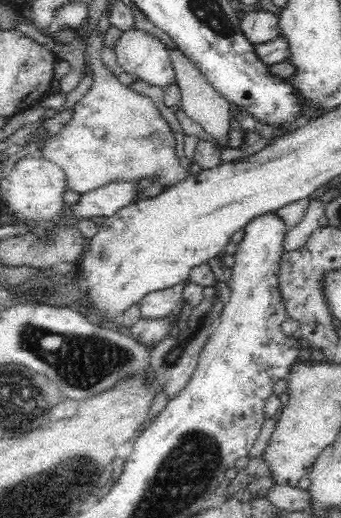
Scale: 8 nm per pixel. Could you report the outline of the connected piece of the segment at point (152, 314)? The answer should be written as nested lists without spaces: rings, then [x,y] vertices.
[[[184,283],[168,287],[162,291],[150,293],[140,301],[139,309],[142,318],[163,318],[174,311],[183,299]]]

